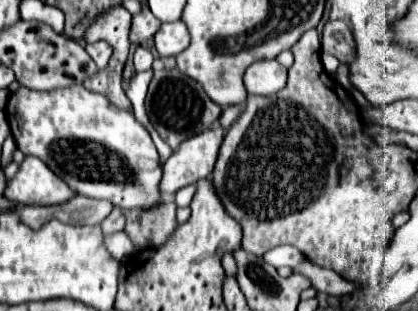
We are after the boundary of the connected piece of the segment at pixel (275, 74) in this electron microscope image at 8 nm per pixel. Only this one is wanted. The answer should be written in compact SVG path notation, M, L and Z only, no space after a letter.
M261 60L253 62L245 72L245 88L249 94L269 96L285 88L287 84L287 68L277 60Z

